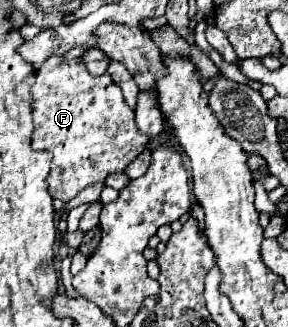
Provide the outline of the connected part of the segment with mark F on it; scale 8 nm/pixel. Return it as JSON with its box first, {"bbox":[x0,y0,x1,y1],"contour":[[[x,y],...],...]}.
{"bbox":[31,58,147,202],"contour":[[[63,58],[47,60],[35,74],[35,84],[31,88],[33,96],[33,150],[47,150],[53,154],[51,172],[47,178],[51,198],[59,198],[61,202],[69,202],[81,190],[93,184],[105,184],[107,176],[115,172],[125,172],[125,168],[143,152],[147,144],[147,136],[137,132],[133,110],[125,104],[121,88],[109,76],[89,76],[85,66],[79,60],[63,64]]]}

